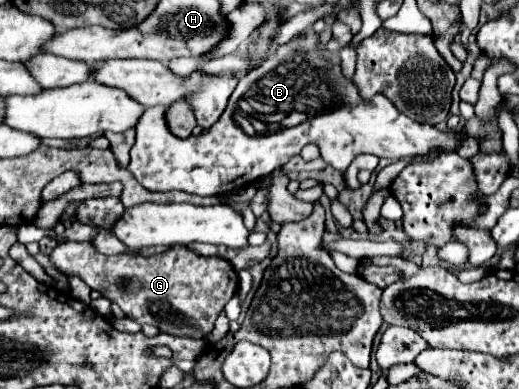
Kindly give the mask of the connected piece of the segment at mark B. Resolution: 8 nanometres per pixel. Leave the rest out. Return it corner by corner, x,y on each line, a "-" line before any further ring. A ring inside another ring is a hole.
312,29
302,31
300,37
294,37
290,43
276,47
270,57
254,71
244,75
238,81
238,87
228,99
228,107
222,117
200,137
180,139
170,133
166,125
166,105
146,107
142,117
136,123
136,143
130,149
128,171
136,181
148,191
186,191
194,195
224,195
234,189
240,189
246,183
254,183
262,177
268,177
274,169
284,167
294,155
300,155
306,143
316,143
320,155
344,177
352,159
360,153
372,153
376,157
404,159
428,153
432,147
442,147
442,151
454,151
458,137
450,131
438,131
426,123
418,123
402,115
394,103
376,93
370,99
364,99
352,79
342,75
342,65
336,65
324,57
320,49
320,35

